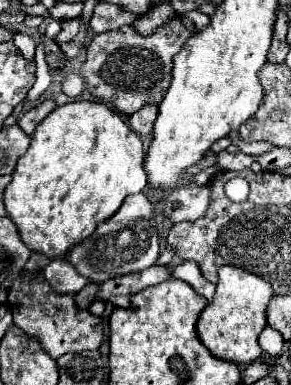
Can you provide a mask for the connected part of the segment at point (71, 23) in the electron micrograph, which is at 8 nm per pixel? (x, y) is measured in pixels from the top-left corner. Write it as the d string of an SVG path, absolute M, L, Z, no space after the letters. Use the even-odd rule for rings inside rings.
M65 19L61 25L63 25L61 31L55 35L55 43L57 43L57 45L73 41L73 37L75 37L75 35L79 33L79 29L81 29L81 21L79 21L79 19Z

